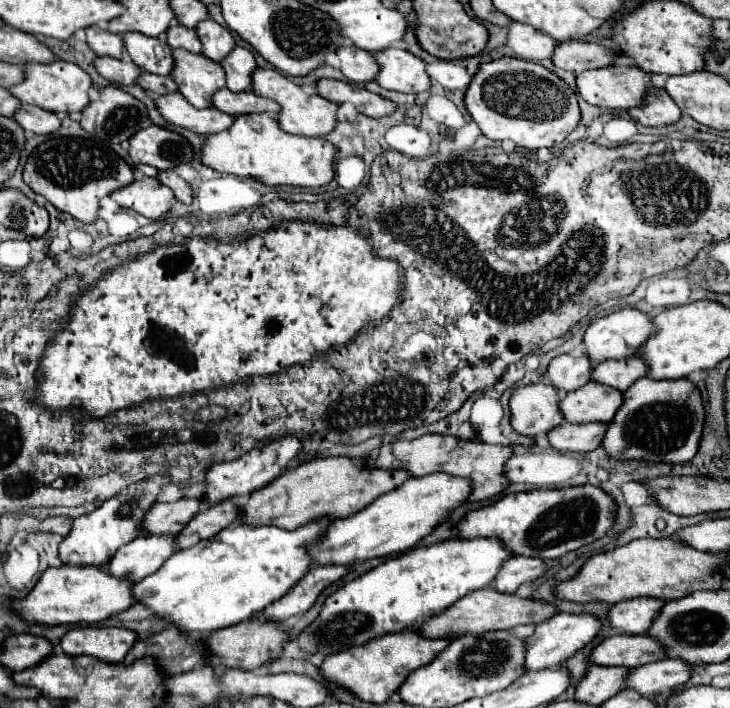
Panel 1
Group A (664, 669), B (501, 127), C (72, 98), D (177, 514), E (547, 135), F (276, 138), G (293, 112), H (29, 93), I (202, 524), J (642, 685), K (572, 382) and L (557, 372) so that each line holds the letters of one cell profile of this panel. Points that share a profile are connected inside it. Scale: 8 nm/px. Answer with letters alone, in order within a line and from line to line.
A J
B E
C H
D
F
G
I
K L

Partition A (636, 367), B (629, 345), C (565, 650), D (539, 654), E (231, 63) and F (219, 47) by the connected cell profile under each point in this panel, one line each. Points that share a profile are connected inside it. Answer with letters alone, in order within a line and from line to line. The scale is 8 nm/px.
A
B
C D
E
F

